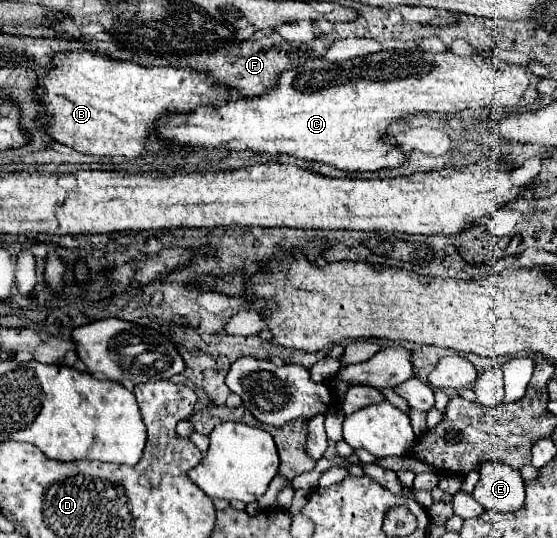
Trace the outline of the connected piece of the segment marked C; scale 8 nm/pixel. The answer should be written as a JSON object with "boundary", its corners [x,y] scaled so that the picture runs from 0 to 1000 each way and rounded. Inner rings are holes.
{"boundary":[[[682,93],[664,104],[632,108],[621,115],[585,115],[557,112],[535,123],[535,130],[513,130],[499,145],[499,160],[470,178],[417,186],[395,204],[384,197],[366,204],[348,204],[345,212],[302,208],[284,227],[287,257],[323,264],[330,271],[352,275],[402,275],[402,279],[456,279],[488,290],[521,286],[531,294],[582,301],[610,316],[628,320],[671,320],[682,312],[715,312],[732,297],[732,286],[718,279],[693,257],[693,242],[704,230],[740,216],[740,212],[819,212],[840,201],[926,201],[959,193],[969,178],[966,171],[969,141],[962,141],[948,123],[901,115],[890,100],[865,104],[822,104],[811,93],[801,97],[765,97],[765,93]]]}

